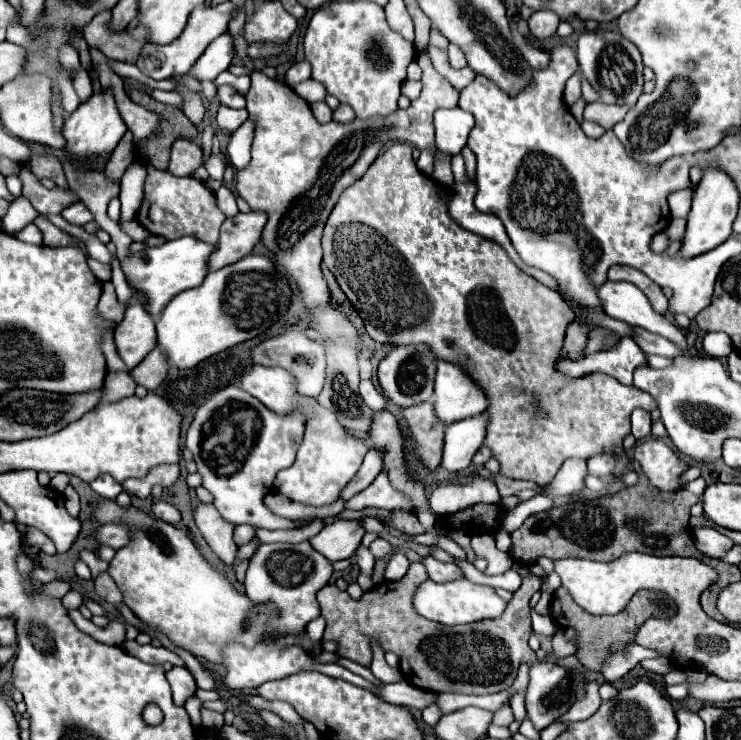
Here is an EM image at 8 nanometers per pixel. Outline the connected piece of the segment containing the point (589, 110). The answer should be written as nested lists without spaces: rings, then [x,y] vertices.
[[[594,102],[588,104],[584,110],[584,118],[594,120],[598,124],[602,124],[604,128],[612,128],[614,124],[618,124],[628,112],[628,106],[618,106],[618,104],[604,104],[604,102]]]

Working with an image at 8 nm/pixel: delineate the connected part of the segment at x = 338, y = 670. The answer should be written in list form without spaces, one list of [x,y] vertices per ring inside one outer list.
[[[228,644],[228,646],[224,648],[224,656],[226,656],[226,658],[224,658],[226,676],[223,677],[223,684],[228,688],[232,688],[232,690],[256,688],[256,686],[260,686],[260,684],[264,684],[264,682],[268,682],[268,680],[280,680],[280,678],[286,678],[288,674],[296,674],[296,672],[300,672],[300,670],[310,670],[310,668],[312,668],[312,670],[320,670],[320,672],[324,672],[324,674],[328,674],[328,676],[344,678],[344,680],[348,680],[350,684],[356,684],[356,686],[360,686],[360,688],[370,690],[372,694],[377,694],[378,692],[372,682],[364,680],[362,676],[356,676],[356,674],[353,674],[350,670],[342,668],[340,664],[314,663],[314,660],[312,660],[308,654],[304,654],[300,648],[276,650],[276,646],[272,646],[272,644],[260,644],[260,646],[252,648],[252,650],[248,650],[248,648],[240,646],[240,644]]]

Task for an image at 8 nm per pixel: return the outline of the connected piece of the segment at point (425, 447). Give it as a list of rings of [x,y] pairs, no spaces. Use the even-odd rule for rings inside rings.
[[[422,402],[406,408],[404,418],[408,420],[416,440],[416,454],[430,470],[436,470],[436,466],[442,460],[444,424],[436,416],[432,402]]]

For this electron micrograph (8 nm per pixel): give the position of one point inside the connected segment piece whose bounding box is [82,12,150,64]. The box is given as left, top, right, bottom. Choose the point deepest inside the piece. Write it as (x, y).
(125, 46)

